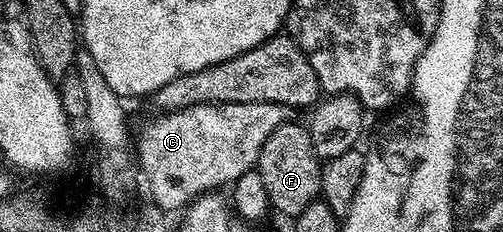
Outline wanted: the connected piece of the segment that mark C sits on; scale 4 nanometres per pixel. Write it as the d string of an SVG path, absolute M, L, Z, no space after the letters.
M228 103L223 105L215 105L212 107L189 107L188 110L175 111L171 113L162 113L154 119L146 128L142 131L142 140L137 140L136 143L136 163L140 168L140 175L150 182L150 195L149 198L165 213L172 213L172 211L181 212L183 209L190 206L195 199L201 197L201 195L208 195L219 190L218 186L229 188L235 184L238 179L253 172L258 165L258 158L260 157L261 150L258 148L258 133L254 133L254 127L252 127L252 115L254 111L260 111L260 109L254 109L254 103Z

